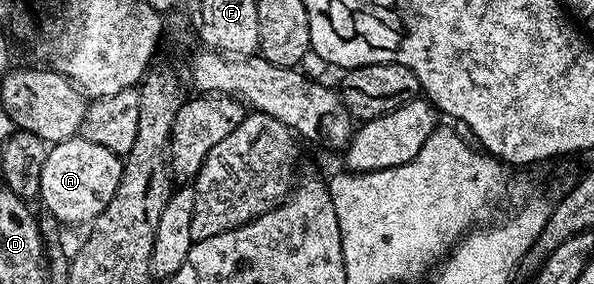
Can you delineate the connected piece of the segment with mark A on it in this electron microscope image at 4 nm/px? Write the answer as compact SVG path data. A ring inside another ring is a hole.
M83 137L53 143L46 153L46 165L42 165L39 202L44 202L45 212L61 225L91 224L114 197L123 168L121 156L106 149L106 145L94 145L94 141Z

